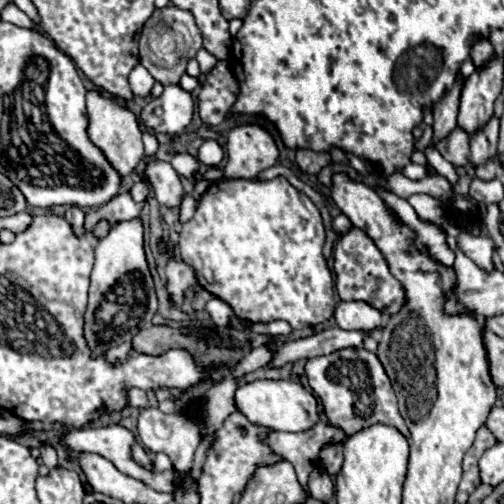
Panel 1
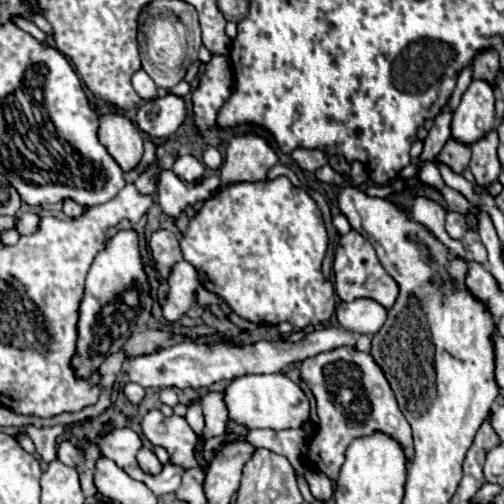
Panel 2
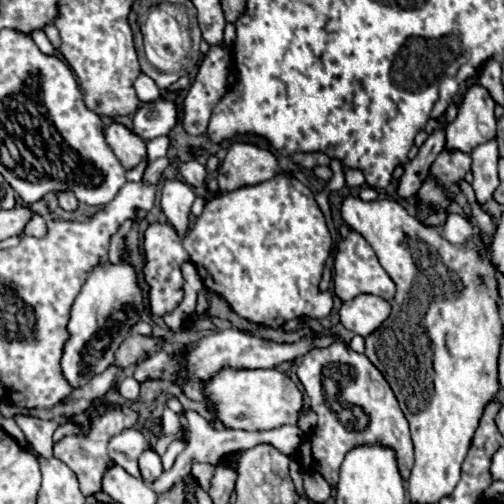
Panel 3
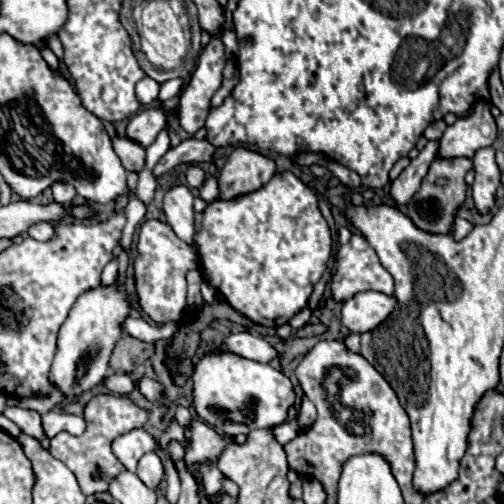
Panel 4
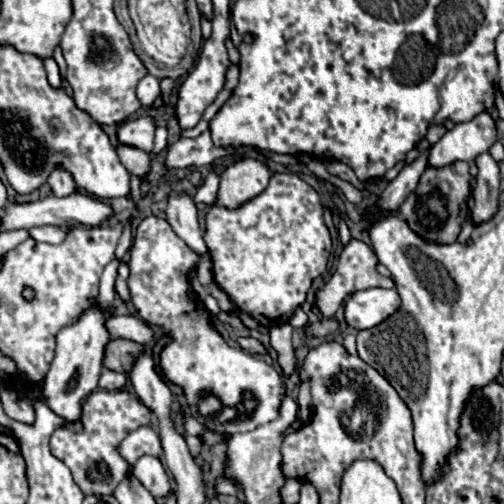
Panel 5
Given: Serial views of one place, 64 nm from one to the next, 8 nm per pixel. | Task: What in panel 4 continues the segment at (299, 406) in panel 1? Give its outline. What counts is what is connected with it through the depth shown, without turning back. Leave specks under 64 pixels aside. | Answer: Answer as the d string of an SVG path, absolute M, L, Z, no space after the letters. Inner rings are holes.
M228 352L206 354L194 374L194 408L200 420L208 422L222 434L248 434L260 428L274 428L288 420L288 408L296 406L292 382L270 364L252 362ZM242 412L236 420L224 414Z

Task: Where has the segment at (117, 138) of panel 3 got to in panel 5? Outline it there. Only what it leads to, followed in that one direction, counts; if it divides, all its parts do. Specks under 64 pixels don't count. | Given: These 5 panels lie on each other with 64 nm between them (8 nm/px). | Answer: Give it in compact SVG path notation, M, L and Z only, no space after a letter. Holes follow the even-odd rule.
M120 144L116 148L120 162L124 164L124 168L128 168L130 174L134 176L146 176L150 170L150 156L146 152L140 152L140 148L132 148L126 144Z

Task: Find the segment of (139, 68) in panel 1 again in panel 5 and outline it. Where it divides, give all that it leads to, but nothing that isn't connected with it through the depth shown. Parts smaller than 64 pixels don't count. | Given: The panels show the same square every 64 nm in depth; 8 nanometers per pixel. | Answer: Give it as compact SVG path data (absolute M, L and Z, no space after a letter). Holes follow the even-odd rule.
M148 74L138 82L136 92L138 92L138 100L142 102L142 106L150 106L156 100L156 96L160 94L160 80Z

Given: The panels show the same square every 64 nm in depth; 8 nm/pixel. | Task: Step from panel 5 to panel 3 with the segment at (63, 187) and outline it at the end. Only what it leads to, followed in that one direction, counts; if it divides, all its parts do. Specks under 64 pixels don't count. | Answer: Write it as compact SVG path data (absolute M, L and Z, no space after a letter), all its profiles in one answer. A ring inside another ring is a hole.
M58 192L58 202L60 202L60 208L68 212L74 212L78 208L78 200L72 192Z

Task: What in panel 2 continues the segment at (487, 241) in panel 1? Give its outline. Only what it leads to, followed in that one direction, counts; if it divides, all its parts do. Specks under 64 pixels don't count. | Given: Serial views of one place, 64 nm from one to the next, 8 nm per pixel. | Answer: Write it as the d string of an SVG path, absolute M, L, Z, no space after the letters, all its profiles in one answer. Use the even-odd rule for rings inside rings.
M478 240L478 242L472 242L470 246L468 246L468 252L472 254L472 258L476 260L476 262L486 262L486 258L488 258L488 252L486 252L486 246Z

